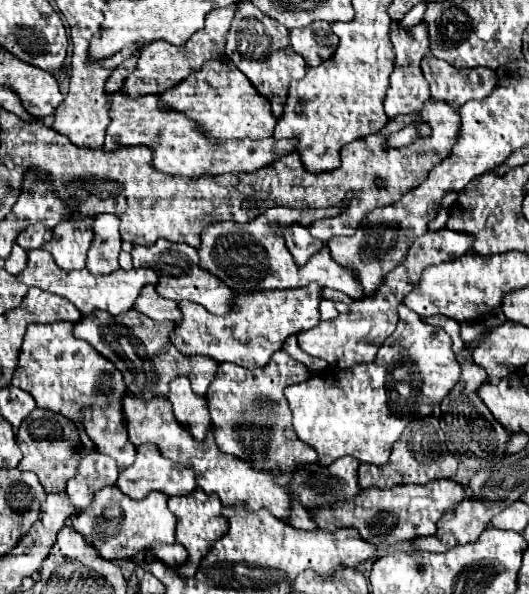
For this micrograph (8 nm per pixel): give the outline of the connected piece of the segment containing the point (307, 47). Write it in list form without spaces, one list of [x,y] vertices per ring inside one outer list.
[[[307,26],[289,32],[291,48],[305,58],[307,66],[319,66],[319,62],[331,58],[339,42],[339,38],[319,38],[317,32],[319,32],[317,26],[315,28]]]

